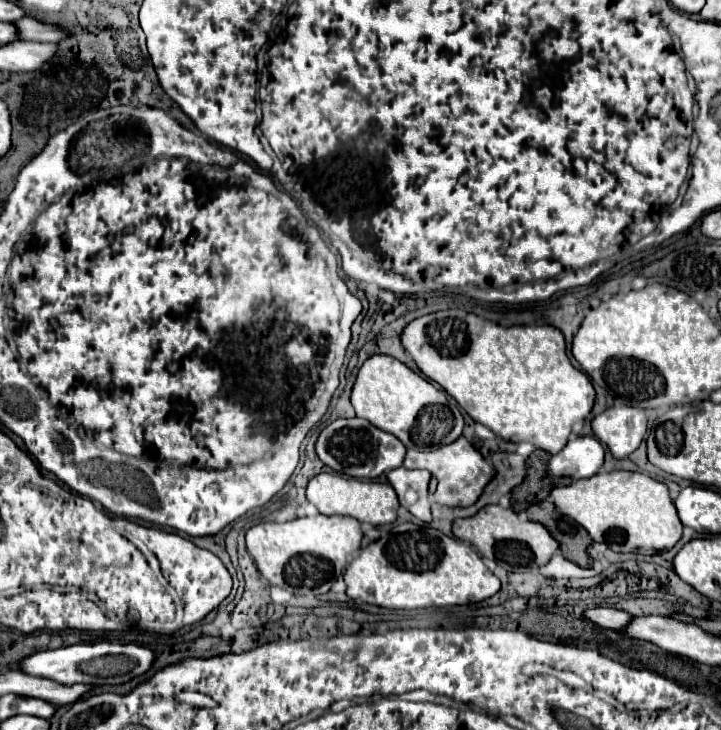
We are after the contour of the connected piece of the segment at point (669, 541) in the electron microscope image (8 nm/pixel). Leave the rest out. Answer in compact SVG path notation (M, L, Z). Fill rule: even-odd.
M628 471L598 473L590 479L556 487L550 495L562 515L572 517L594 541L606 543L616 553L632 553L636 547L656 551L672 549L682 535L682 523L668 495L668 487L644 473L640 473L640 477L626 477L626 473Z

